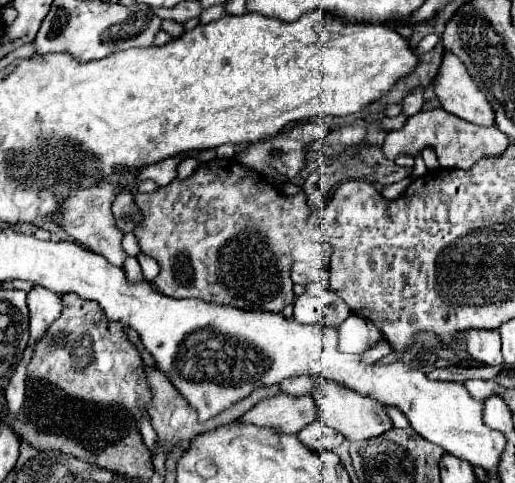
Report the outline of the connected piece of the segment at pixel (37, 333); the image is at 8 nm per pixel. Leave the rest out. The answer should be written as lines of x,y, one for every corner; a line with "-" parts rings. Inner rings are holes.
32,287
28,291
28,309
30,309
30,335
32,339
40,339
50,323
54,323
60,315
62,303
58,293
50,293
42,287

